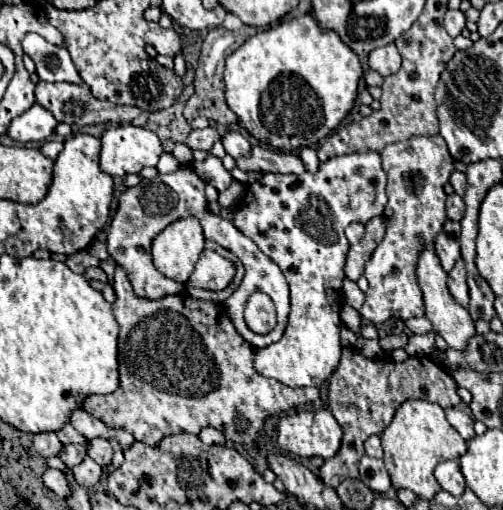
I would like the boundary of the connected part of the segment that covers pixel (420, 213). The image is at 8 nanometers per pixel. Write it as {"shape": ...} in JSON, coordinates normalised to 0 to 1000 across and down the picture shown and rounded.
{"shape":[[[839,265],[771,284],[759,296],[759,331],[771,343],[771,402],[759,422],[767,433],[767,461],[728,516],[724,543],[736,563],[716,606],[716,618],[744,637],[759,637],[783,622],[807,629],[843,618],[839,571],[827,555],[823,524],[839,480],[863,473],[887,433],[883,359],[891,359],[907,327],[875,265]]]}

